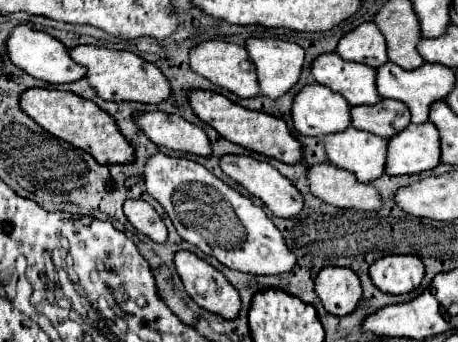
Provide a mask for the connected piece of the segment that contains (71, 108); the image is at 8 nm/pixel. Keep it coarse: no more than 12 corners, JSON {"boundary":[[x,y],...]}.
{"boundary":[[26,89],[20,109],[102,165],[134,149],[114,119],[74,93]]}

